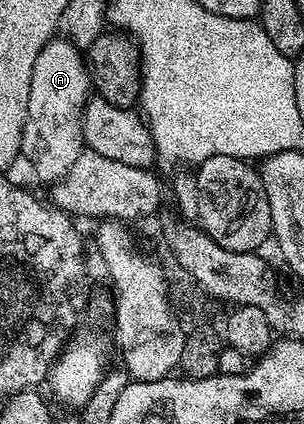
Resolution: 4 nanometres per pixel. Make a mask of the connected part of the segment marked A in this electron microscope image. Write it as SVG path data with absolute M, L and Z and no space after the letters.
M67 39L56 40L49 40L38 51L38 59L34 59L34 67L28 74L30 99L26 103L26 123L20 144L23 160L32 164L38 180L47 183L60 181L85 152L82 119L84 104L93 92L85 54Z

